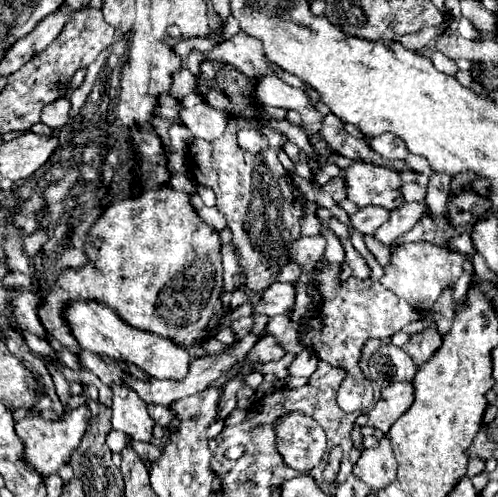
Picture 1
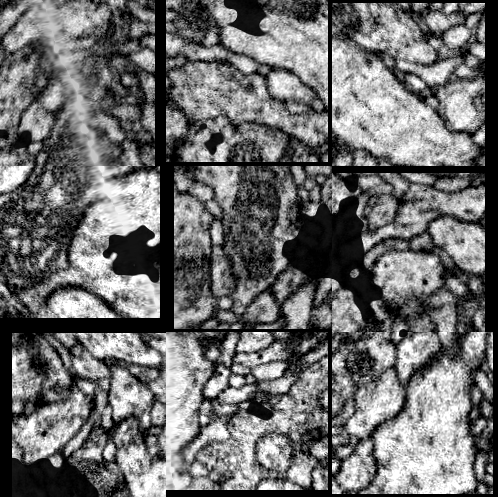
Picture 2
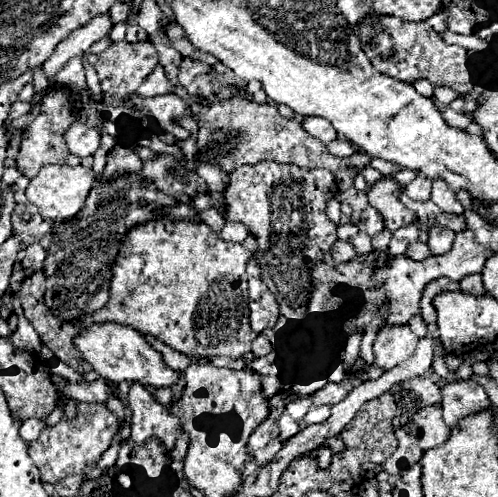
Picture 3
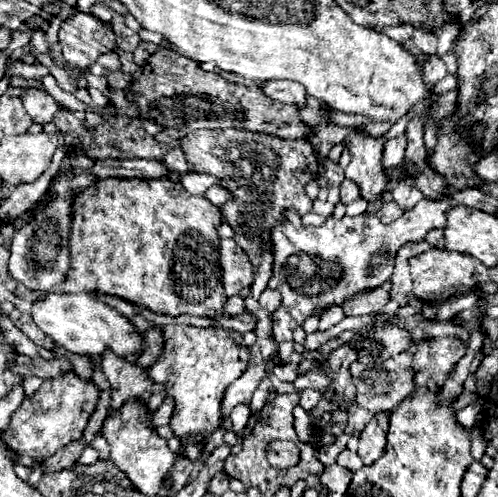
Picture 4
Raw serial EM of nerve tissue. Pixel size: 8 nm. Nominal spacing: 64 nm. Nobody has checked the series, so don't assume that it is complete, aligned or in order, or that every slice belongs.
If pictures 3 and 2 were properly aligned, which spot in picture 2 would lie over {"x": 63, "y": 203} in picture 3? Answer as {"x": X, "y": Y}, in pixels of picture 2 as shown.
{"x": 11, "y": 178}

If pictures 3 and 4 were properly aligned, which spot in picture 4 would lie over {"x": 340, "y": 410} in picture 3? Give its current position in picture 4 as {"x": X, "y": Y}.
{"x": 306, "y": 363}

